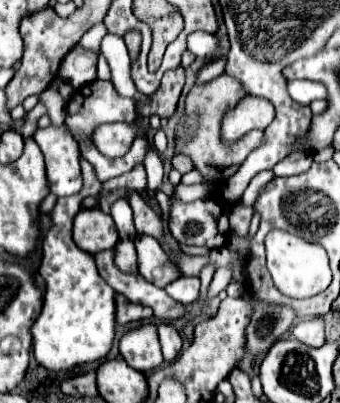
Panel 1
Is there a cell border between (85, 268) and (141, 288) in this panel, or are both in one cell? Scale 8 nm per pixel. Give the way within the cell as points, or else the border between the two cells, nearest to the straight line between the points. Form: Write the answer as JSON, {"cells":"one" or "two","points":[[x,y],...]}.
{"cells":"two","points":[[93,255],[103,281],[106,281],[107,285],[110,285],[111,289],[115,290],[117,294]]}

